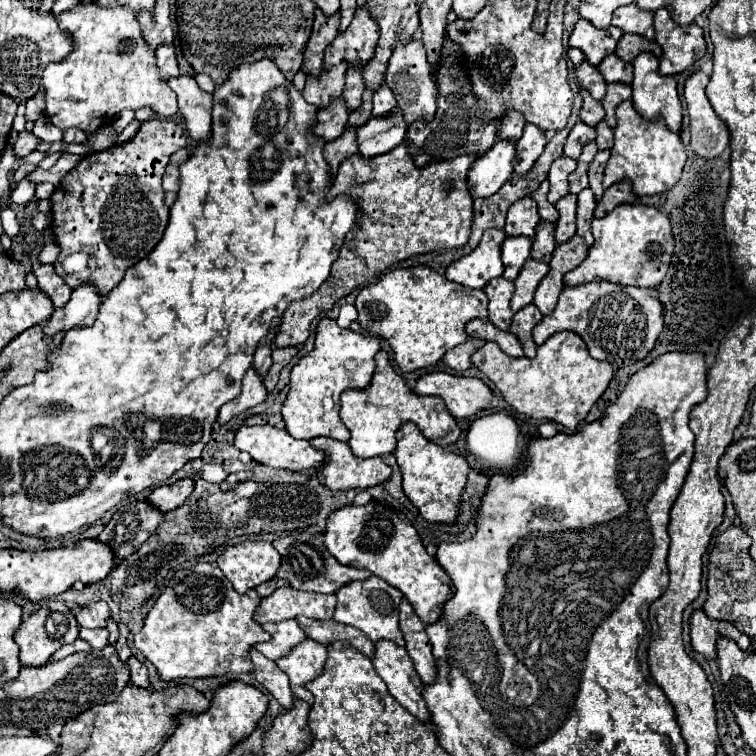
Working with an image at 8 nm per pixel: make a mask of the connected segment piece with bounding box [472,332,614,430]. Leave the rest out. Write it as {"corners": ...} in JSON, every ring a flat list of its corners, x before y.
{"corners":[[574,332,550,336,542,346,538,346,538,354,534,358,512,358,502,352,496,342,486,342,472,354,472,364,494,382,502,398,514,410,532,418,558,422,570,430,578,428,614,376,612,364,594,360,584,340]]}

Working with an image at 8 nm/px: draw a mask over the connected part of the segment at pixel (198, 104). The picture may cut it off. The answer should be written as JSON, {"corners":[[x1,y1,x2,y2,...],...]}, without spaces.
{"corners":[[178,76,170,78,168,86,178,96,180,114,186,120,188,134,196,140,208,140,210,136,210,122,212,122,212,94,200,90,192,76]]}

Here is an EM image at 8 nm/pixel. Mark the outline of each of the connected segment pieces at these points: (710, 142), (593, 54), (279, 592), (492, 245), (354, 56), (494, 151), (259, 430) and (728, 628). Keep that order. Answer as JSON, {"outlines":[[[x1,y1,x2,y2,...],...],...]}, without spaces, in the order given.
{"outlines":[[[694,72,686,80,684,100,690,116,690,146,704,160,712,160,724,152,728,146,728,128,712,110,706,98,708,76,704,72]],[[578,20,570,34,570,46,580,48,586,54,586,60,598,66,608,54,616,50,622,34,624,32,618,26,608,26,600,30,594,28,588,20]],[[282,586,282,588,276,588,270,596,262,598,262,602,254,612,254,620,258,624,280,622,296,616,328,620,332,618,334,606,336,606,334,594,302,592,290,586]],[[498,228,484,232,480,244,468,256,450,262,446,278,464,284,466,288,484,288,488,280,502,276,504,266,500,262,500,246,504,238,504,230]],[[358,6,354,20,344,32,338,32,334,42,326,48,324,62,326,68,340,64,346,60,352,64,366,64,372,58,374,46,378,42,378,24,376,18,372,18,368,6]],[[498,140,488,152,476,158,468,172,468,186,474,198,492,196,514,172,514,140]],[[242,426,234,434,234,446,238,450,248,452,256,462,268,464,272,468,286,468,286,470,306,470,318,468,324,464,324,452,314,448,308,440,296,440,286,430,278,430,274,426]],[[696,610,690,618,690,638,692,638,692,648,694,652,702,654,706,660,716,660,716,644,720,638,732,638,738,648,748,650,750,648,750,638,742,634,736,626,728,622,718,622,708,618,702,610]]]}

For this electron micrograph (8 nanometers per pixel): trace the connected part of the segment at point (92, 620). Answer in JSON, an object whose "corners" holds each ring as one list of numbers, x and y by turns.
{"corners":[[98,600,98,602,94,602,94,604,82,606,80,612,76,614,76,620,78,620,78,624,84,626,84,628,104,628,108,616,110,616,108,604,102,602,102,600]]}

